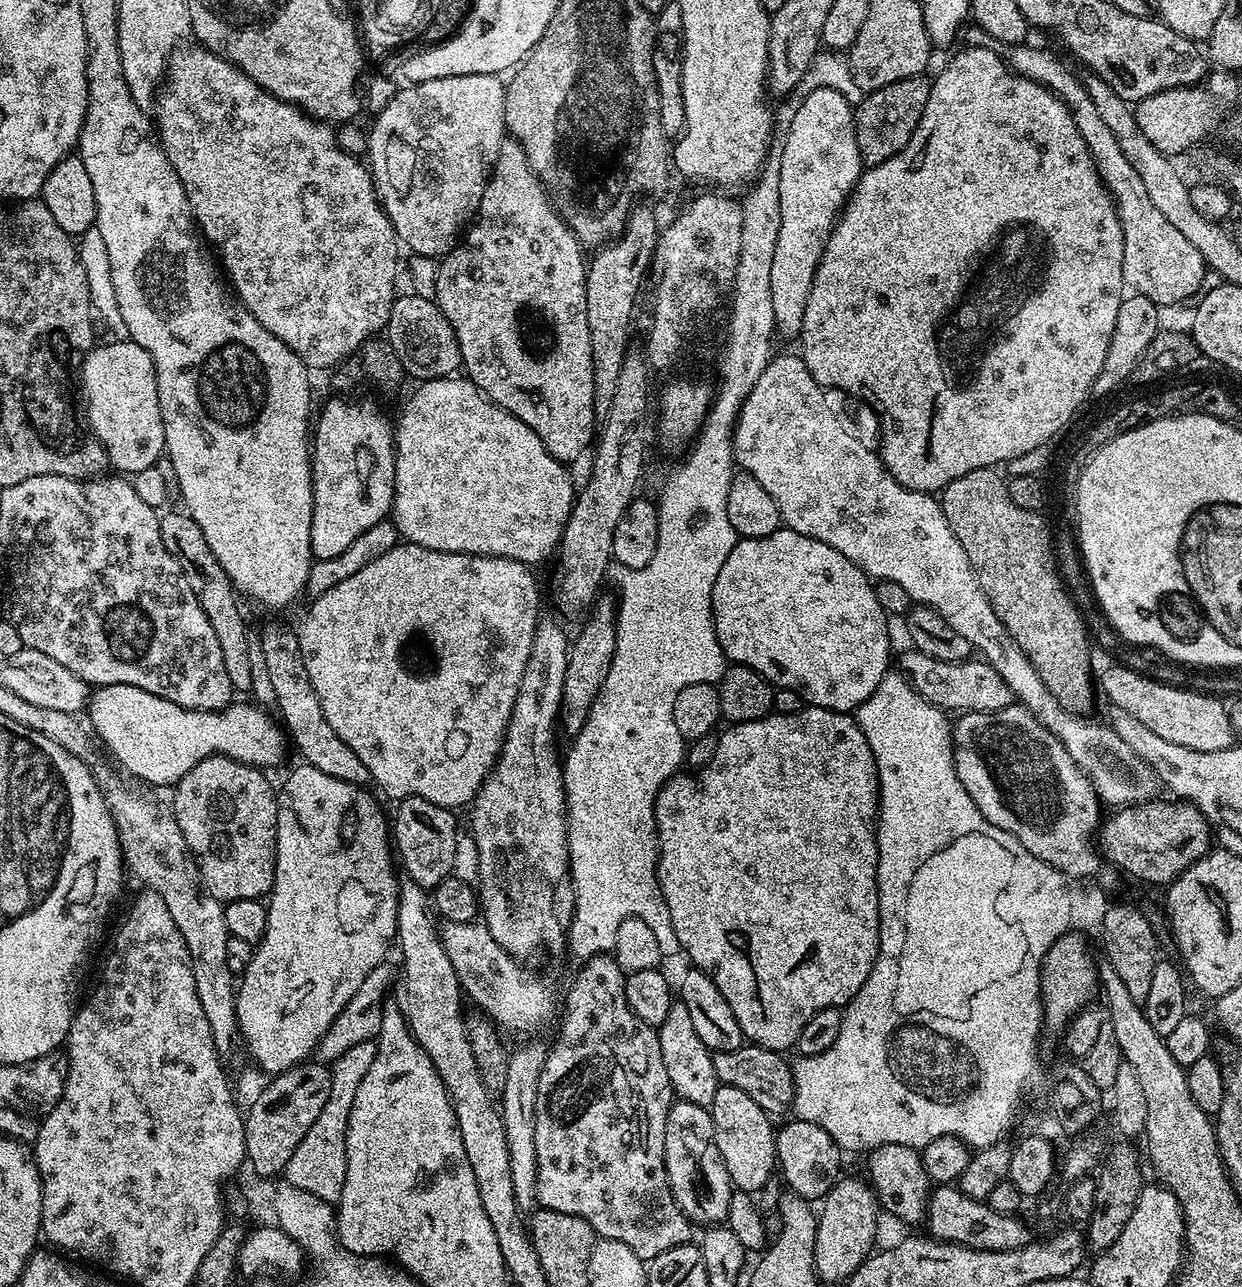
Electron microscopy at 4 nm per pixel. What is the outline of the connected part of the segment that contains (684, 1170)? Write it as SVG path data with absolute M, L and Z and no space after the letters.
M682 1099L673 1102L666 1118L664 1165L674 1200L686 1219L696 1226L720 1226L727 1221L734 1189L714 1142L714 1122L709 1109Z

